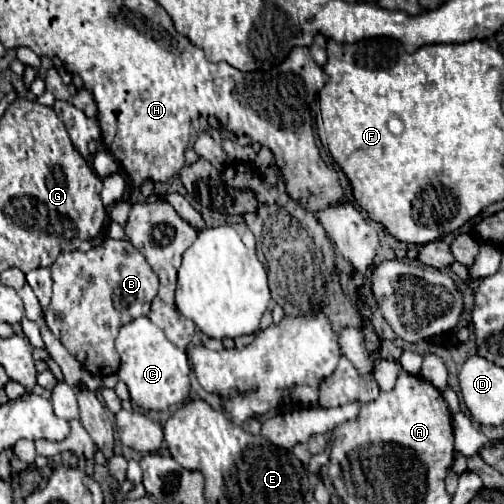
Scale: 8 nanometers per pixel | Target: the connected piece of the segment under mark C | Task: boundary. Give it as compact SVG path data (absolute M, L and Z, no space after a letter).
M142 316L132 320L130 324L120 328L116 338L116 350L120 354L120 370L118 378L128 386L130 398L144 410L166 412L170 408L178 408L190 396L190 364L186 358L186 350L174 346L158 328L150 322L150 318Z

